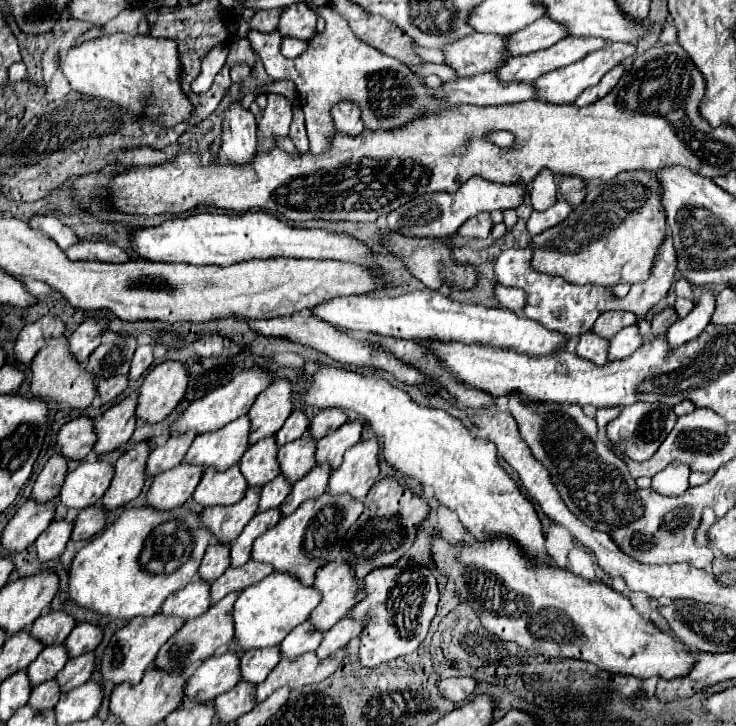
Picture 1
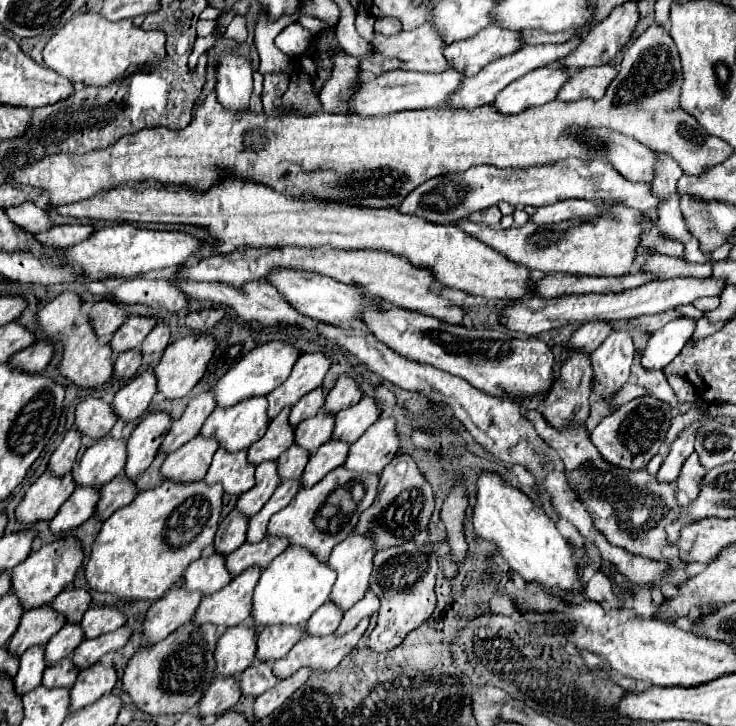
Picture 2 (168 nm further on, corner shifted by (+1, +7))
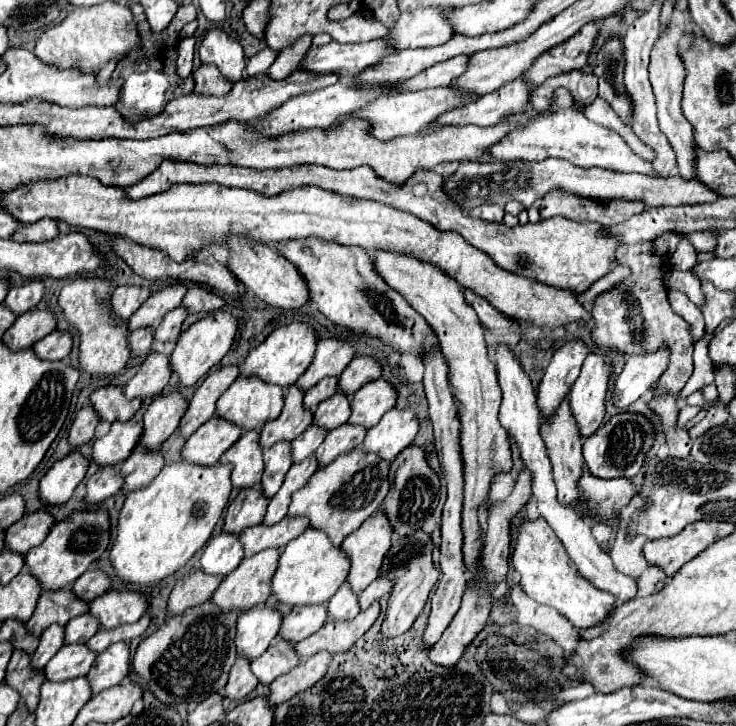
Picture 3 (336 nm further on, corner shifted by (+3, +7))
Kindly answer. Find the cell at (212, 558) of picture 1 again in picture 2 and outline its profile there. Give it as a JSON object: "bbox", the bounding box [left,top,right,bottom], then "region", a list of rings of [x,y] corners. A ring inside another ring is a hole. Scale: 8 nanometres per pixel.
{"bbox":[213,508,249,554],"region":[[[233,508],[219,524],[219,530],[217,530],[217,536],[213,542],[215,550],[223,552],[223,554],[237,550],[245,542],[247,524],[249,524],[249,516],[245,516],[237,508]]]}

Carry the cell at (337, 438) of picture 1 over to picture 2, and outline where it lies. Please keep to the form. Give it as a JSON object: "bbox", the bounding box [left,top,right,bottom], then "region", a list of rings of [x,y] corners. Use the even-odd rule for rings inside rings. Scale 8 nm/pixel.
{"bbox":[333,396,381,444],"region":[[[363,396],[359,404],[345,408],[335,414],[335,430],[333,438],[345,440],[347,444],[353,444],[359,440],[359,436],[381,416],[381,410],[373,396]]]}

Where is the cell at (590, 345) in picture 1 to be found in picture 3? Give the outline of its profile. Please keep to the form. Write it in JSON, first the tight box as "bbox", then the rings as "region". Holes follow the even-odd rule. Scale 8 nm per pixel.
{"bbox":[541,394,583,504],"region":[[[569,394],[563,398],[563,402],[557,406],[557,410],[541,420],[541,438],[545,442],[547,448],[547,456],[553,464],[553,480],[557,486],[557,496],[561,496],[561,500],[565,500],[565,504],[577,504],[579,492],[577,492],[577,478],[581,476],[581,468],[583,468],[583,454],[581,454],[581,434],[579,434],[579,424],[571,412],[569,406]]]}

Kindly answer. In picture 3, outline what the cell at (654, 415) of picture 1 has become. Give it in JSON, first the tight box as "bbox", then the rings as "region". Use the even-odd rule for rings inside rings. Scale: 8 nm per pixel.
{"bbox":[583,412,655,478],"region":[[[619,412],[595,434],[591,434],[589,440],[583,442],[585,466],[589,468],[589,472],[593,472],[593,476],[599,478],[633,478],[641,470],[647,452],[655,444],[655,436],[655,424],[647,416],[637,412]]]}

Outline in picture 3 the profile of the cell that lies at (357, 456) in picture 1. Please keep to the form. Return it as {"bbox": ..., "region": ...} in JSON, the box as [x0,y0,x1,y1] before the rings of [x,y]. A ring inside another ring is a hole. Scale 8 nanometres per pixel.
{"bbox":[361,410,419,462],"region":[[[389,410],[381,422],[367,430],[361,444],[365,452],[375,452],[381,460],[393,462],[395,456],[407,448],[419,430],[417,416],[411,410]]]}

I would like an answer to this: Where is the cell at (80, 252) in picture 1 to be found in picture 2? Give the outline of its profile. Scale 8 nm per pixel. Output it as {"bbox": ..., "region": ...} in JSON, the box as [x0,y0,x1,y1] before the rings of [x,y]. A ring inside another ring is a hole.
{"bbox":[35,224,93,248],"region":[[[63,224],[63,226],[53,226],[47,232],[41,232],[35,236],[41,244],[51,244],[53,248],[69,248],[73,244],[83,242],[93,234],[93,226],[83,226],[83,224]]]}

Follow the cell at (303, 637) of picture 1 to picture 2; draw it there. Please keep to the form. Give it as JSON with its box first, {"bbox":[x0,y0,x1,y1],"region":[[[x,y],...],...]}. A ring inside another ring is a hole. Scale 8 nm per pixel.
{"bbox":[307,602,343,636],"region":[[[327,602],[323,604],[323,608],[319,608],[311,620],[307,620],[307,634],[315,634],[315,636],[327,636],[327,634],[333,634],[335,628],[339,626],[339,620],[343,620],[343,610],[333,604],[333,602]]]}

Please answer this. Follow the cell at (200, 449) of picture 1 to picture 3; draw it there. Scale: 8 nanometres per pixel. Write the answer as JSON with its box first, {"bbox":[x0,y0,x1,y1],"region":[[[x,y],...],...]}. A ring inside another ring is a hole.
{"bbox":[217,378,283,432],"region":[[[237,378],[217,400],[217,418],[249,432],[275,420],[283,408],[283,398],[281,386],[263,384],[257,378]]]}

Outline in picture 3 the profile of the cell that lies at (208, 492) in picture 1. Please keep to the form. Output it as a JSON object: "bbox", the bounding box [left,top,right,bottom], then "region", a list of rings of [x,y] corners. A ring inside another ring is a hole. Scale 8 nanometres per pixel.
{"bbox":[219,432,263,488],"region":[[[245,432],[219,458],[221,464],[233,464],[233,488],[257,488],[263,474],[263,452],[259,448],[259,432]]]}

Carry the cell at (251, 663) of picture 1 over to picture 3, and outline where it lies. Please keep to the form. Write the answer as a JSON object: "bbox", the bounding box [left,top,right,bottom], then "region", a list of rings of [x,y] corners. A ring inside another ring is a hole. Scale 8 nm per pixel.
{"bbox":[277,604,325,642],"region":[[[325,604],[321,608],[293,608],[281,622],[277,638],[287,642],[301,642],[325,624]]]}

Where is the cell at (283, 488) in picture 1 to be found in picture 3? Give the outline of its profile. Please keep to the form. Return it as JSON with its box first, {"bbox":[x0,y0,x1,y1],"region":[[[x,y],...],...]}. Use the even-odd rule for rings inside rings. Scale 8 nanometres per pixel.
{"bbox":[291,426,325,464],"region":[[[309,426],[301,436],[297,436],[293,442],[291,442],[291,458],[293,458],[293,464],[299,464],[303,462],[307,456],[311,456],[319,444],[323,442],[325,438],[325,430],[323,428],[317,428],[317,426]]]}

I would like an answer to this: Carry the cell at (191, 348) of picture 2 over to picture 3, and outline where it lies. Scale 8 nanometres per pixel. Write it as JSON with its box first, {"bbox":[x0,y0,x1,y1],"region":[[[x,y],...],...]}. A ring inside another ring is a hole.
{"bbox":[169,310,237,388],"region":[[[219,310],[213,316],[205,316],[205,318],[197,320],[189,330],[185,330],[179,336],[179,342],[169,358],[173,374],[179,376],[179,384],[183,388],[195,386],[215,364],[219,364],[219,360],[229,352],[235,332],[237,332],[237,320],[223,310]]]}

